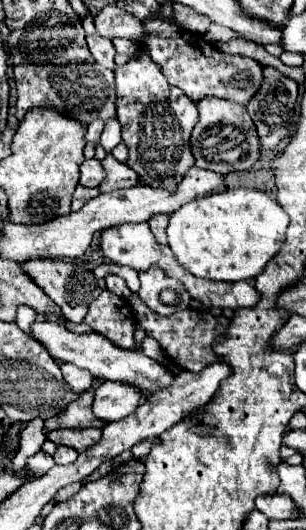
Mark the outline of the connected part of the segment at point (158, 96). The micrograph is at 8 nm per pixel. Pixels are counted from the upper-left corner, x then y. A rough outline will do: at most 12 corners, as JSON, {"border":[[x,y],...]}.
{"border":[[142,48],[114,74],[126,164],[174,190],[194,102]]}

